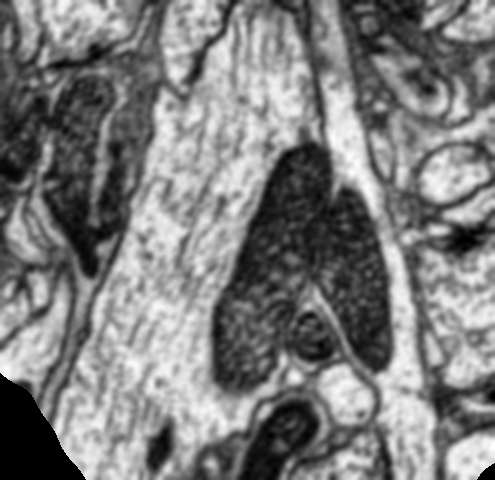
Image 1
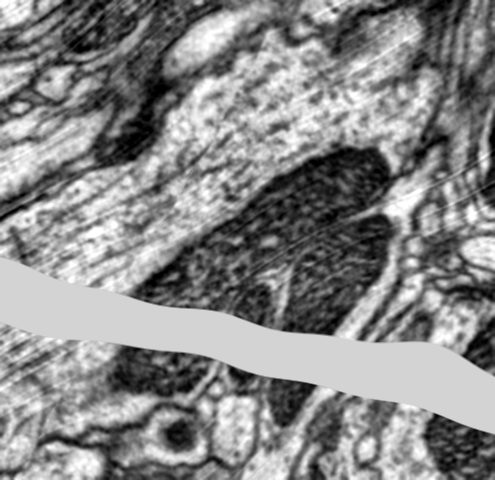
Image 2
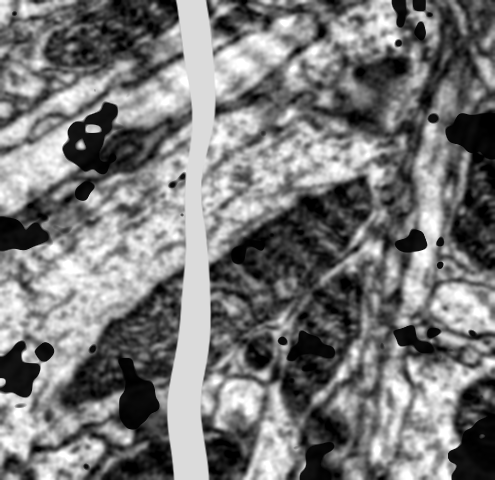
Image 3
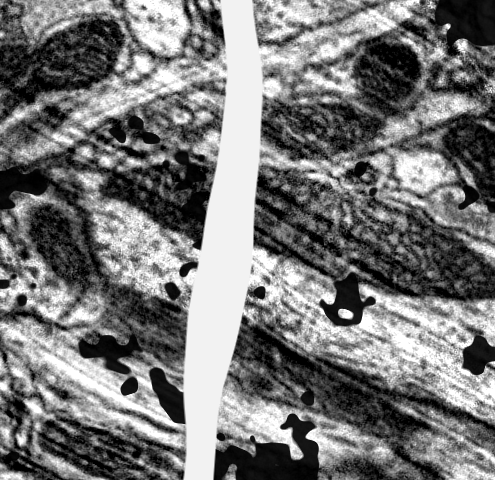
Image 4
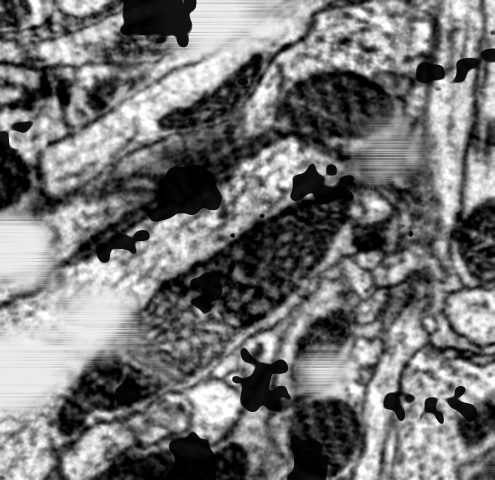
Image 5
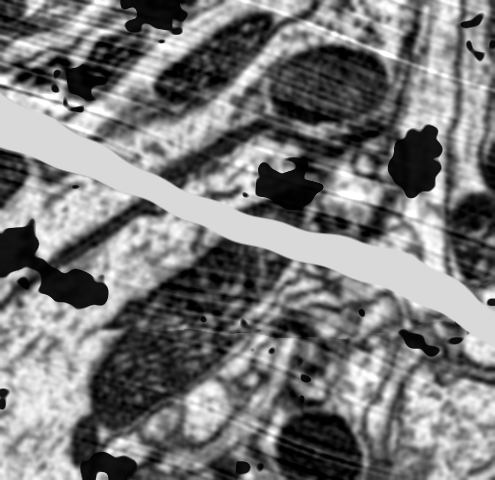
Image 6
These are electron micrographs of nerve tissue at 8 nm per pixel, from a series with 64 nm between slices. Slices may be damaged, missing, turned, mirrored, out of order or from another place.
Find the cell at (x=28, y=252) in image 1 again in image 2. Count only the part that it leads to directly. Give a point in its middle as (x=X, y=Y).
(x=53, y=82)

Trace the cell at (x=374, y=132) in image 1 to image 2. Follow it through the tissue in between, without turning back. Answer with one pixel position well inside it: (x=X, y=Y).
(x=428, y=221)

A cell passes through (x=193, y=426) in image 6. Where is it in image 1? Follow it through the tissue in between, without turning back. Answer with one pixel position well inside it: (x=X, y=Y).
(x=351, y=400)

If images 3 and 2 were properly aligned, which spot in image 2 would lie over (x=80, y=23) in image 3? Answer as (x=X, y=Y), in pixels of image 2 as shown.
(x=96, y=10)

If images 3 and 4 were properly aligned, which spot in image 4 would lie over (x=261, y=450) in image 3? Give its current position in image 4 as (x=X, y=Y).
(x=447, y=120)

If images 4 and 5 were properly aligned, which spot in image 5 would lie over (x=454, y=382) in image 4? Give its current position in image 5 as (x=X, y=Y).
(x=31, y=313)

